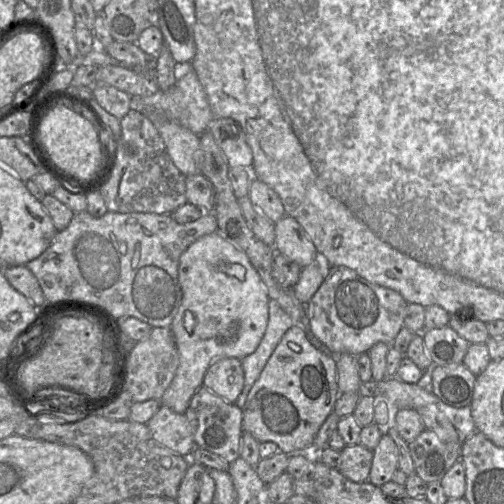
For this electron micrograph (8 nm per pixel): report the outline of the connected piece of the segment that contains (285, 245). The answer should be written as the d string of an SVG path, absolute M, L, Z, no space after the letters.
M285 215L275 223L276 253L295 261L301 267L313 263L319 253L304 228L291 216Z

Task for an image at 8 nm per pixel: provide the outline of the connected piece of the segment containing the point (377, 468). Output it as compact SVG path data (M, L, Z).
M383 433L378 445L373 450L373 461L368 481L381 487L392 481L392 477L397 470L397 446L387 433Z

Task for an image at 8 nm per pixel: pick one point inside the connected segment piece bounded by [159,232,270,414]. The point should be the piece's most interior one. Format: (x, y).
(224, 311)

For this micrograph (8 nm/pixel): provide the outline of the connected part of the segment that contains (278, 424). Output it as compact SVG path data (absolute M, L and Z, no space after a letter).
M294 325L284 334L249 392L242 409L242 431L250 433L260 443L277 444L279 451L288 455L309 451L322 424L332 413L340 394L336 356L317 349L309 341L305 329Z

